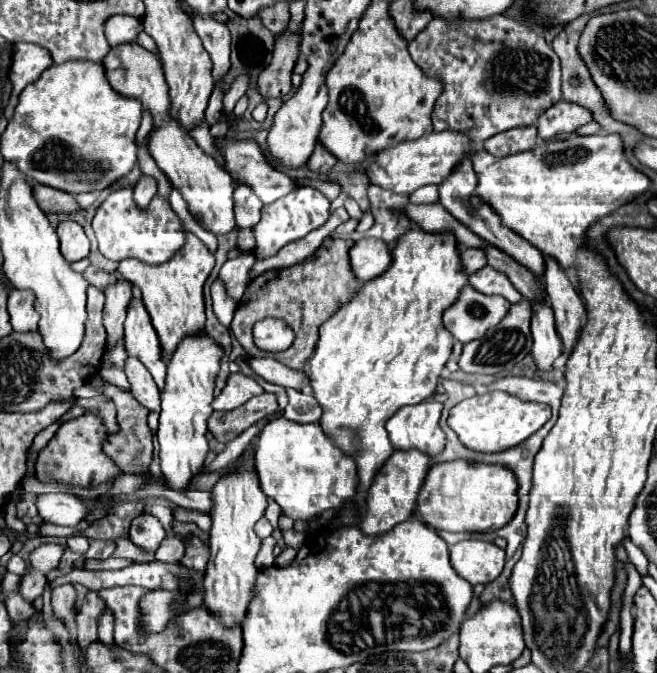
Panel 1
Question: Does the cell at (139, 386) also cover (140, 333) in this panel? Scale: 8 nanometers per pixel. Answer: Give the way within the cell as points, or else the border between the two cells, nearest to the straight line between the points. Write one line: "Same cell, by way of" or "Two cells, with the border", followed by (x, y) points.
Two cells, with the border (129, 357), (137, 358), (142, 362), (146, 370), (152, 375), (160, 391)

